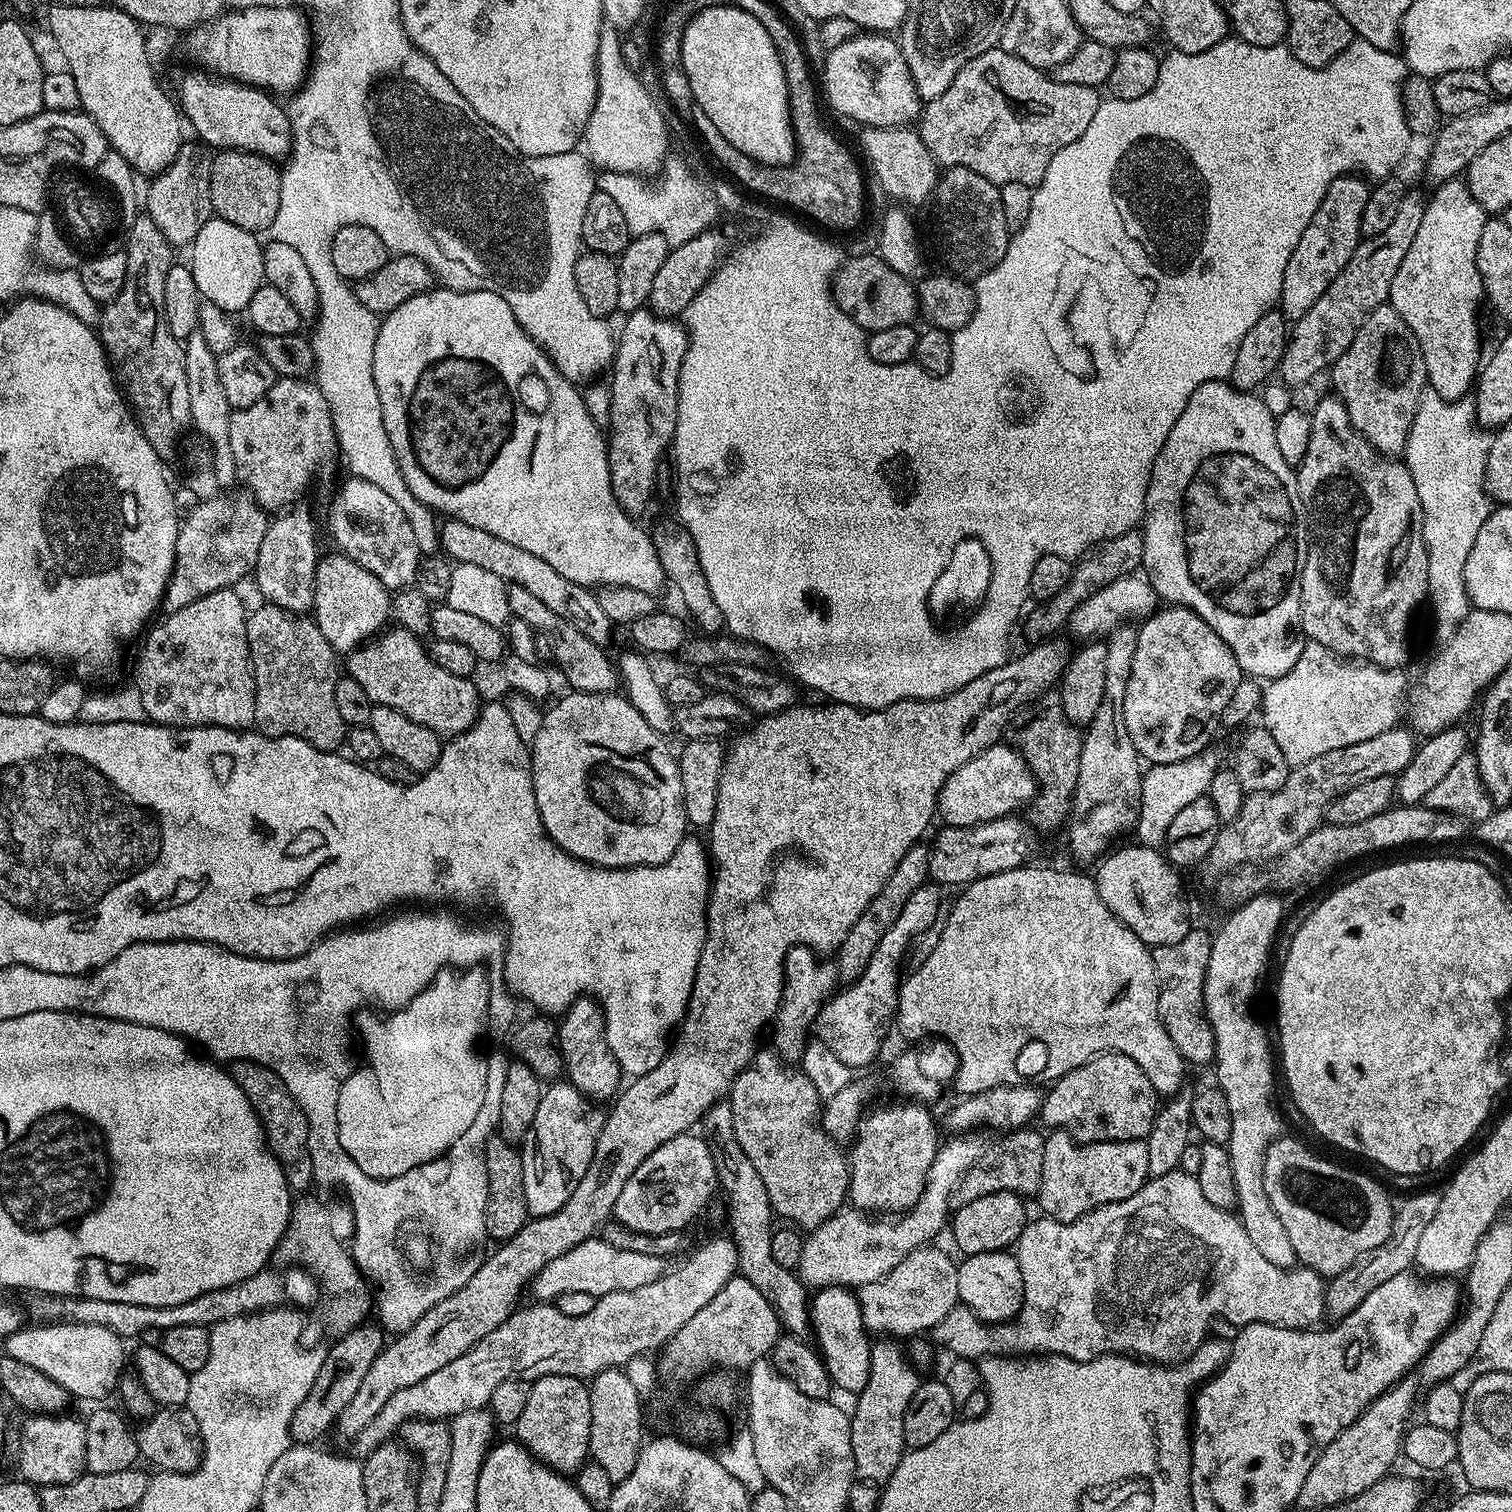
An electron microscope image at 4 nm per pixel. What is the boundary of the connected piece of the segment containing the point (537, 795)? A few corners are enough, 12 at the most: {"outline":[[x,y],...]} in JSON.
{"outline":[[567,693],[530,743],[546,834],[665,864],[680,766],[623,695]]}

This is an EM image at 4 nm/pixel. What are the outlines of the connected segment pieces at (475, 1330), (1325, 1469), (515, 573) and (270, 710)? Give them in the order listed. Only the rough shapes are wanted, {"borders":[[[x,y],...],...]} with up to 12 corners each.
{"borders":[[[1056,643],[937,700],[757,719],[706,832],[670,1051],[566,1206],[389,1339],[335,1435],[462,1358],[757,1054],[958,766],[1059,685]],[[1415,1375],[1322,1450],[1296,1504],[1335,1509],[1393,1471]],[[448,518],[442,550],[534,594],[590,642],[614,625],[593,589],[478,526]],[[264,602],[246,622],[255,727],[337,751],[337,652]]]}

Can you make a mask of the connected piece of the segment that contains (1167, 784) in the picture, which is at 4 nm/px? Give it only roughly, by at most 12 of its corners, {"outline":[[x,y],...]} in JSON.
{"outline":[[1203,755],[1140,777],[1134,836],[1159,849],[1170,822],[1208,791]]}

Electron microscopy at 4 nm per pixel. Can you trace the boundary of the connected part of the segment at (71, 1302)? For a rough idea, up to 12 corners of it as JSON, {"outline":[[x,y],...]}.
{"outline":[[303,1268],[265,1270],[182,1306],[38,1298],[41,1321],[90,1323],[123,1338],[308,1304]]}

